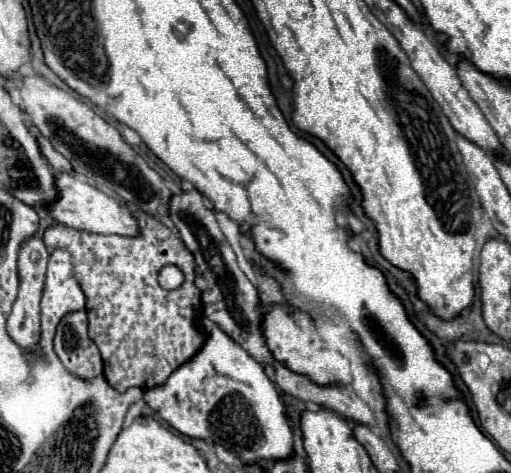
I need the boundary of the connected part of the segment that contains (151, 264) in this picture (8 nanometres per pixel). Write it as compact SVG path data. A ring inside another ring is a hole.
M137 211L141 235L139 237L119 237L119 235L95 235L71 227L51 227L45 231L45 245L49 251L65 249L73 255L75 261L75 277L79 279L85 297L87 297L87 315L89 315L89 337L97 343L103 363L105 363L105 379L117 391L125 391L129 387L151 389L167 381L167 377L193 353L203 345L203 333L197 327L199 311L201 311L201 293L193 285L193 255L185 249L181 239L173 229L149 217L147 213ZM165 265L175 265L185 275L181 287L167 291L159 287L157 275Z

